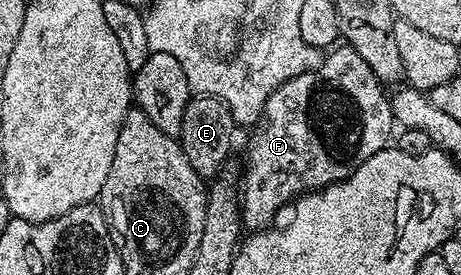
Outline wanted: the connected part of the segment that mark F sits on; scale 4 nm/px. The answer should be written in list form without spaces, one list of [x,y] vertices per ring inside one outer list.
[[[340,45],[325,54],[318,69],[286,81],[268,95],[263,116],[248,143],[248,160],[244,163],[244,187],[239,192],[240,218],[249,232],[269,227],[278,209],[309,192],[349,179],[374,153],[385,150],[394,139],[392,105],[385,84],[350,46]]]

